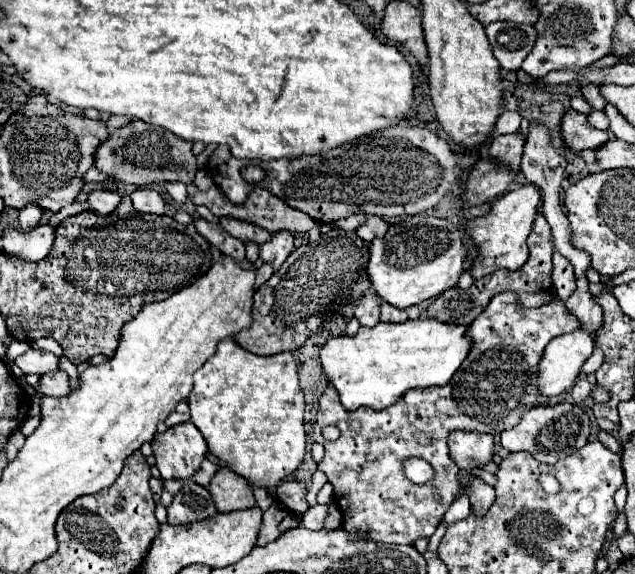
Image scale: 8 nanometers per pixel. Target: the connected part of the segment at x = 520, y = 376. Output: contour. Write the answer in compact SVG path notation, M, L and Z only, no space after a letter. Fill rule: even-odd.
M502 292L490 300L486 310L470 324L468 334L474 340L474 346L462 366L458 368L458 374L446 384L446 386L430 386L422 390L410 390L406 392L394 406L388 406L384 410L366 410L358 408L354 412L346 410L340 402L338 392L332 384L326 386L326 390L320 396L320 408L318 408L318 420L314 426L314 442L320 442L326 450L324 460L318 464L318 468L328 476L328 482L334 486L334 502L342 512L342 528L348 532L350 540L374 540L384 544L414 544L418 538L428 538L434 534L436 526L444 518L444 512L452 504L454 498L458 498L462 492L468 494L474 514L482 516L490 502L494 502L494 488L488 486L484 480L470 476L468 488L460 488L456 474L460 472L458 466L450 460L448 454L448 434L452 430L466 430L466 432L488 432L492 436L498 436L502 430L508 430L510 426L516 426L518 418L540 402L544 402L544 396L538 394L536 382L536 370L540 356L546 348L546 344L562 334L580 330L578 320L570 318L566 314L564 302L556 300L552 304L540 306L540 308L520 308L516 304L514 294ZM324 426L338 426L340 438L336 442L328 442L322 438ZM408 456L420 456L434 468L434 478L426 484L414 484L402 474L402 462Z

